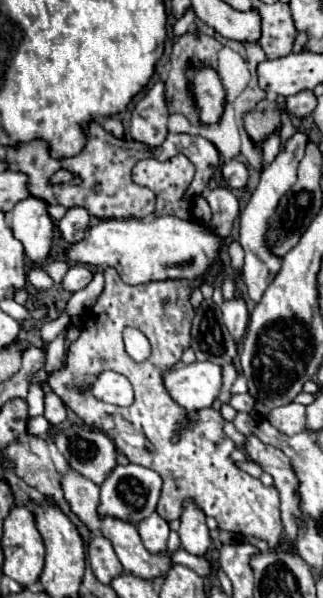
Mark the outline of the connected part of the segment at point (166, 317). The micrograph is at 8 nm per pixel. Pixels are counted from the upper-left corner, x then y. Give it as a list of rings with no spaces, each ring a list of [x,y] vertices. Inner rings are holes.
[[[107,268],[103,274],[105,274],[103,294],[99,296],[97,304],[91,308],[91,314],[89,314],[87,322],[83,324],[79,338],[75,342],[71,342],[65,366],[51,374],[51,378],[49,378],[51,390],[55,390],[55,394],[85,424],[105,432],[115,442],[117,450],[129,458],[129,462],[147,466],[163,478],[163,490],[161,490],[161,498],[157,504],[157,514],[163,520],[167,520],[167,522],[177,520],[183,512],[183,502],[193,500],[203,510],[205,516],[213,516],[217,520],[219,530],[227,530],[227,532],[235,532],[235,534],[243,534],[243,536],[255,536],[255,538],[267,540],[271,548],[281,550],[279,544],[283,540],[283,526],[281,526],[281,518],[279,518],[279,492],[275,490],[275,486],[267,488],[261,484],[259,478],[253,478],[247,472],[243,472],[241,468],[237,468],[237,464],[231,458],[231,452],[237,446],[233,444],[231,438],[225,436],[225,432],[223,432],[225,420],[219,410],[207,408],[207,410],[187,412],[187,410],[183,410],[183,406],[179,406],[167,394],[167,388],[163,384],[163,372],[167,372],[171,366],[175,366],[175,362],[181,360],[183,350],[189,348],[189,340],[191,340],[189,332],[191,332],[193,314],[195,314],[193,306],[189,302],[189,296],[195,286],[201,286],[201,280],[193,280],[193,282],[163,280],[163,282],[147,282],[147,284],[139,284],[139,286],[129,286],[119,278],[115,268]],[[127,326],[141,330],[147,336],[147,340],[151,342],[151,356],[145,362],[135,362],[125,352],[123,330]],[[105,370],[113,370],[113,372],[127,376],[127,380],[131,382],[131,386],[135,390],[135,402],[131,406],[127,406],[127,408],[111,406],[105,402],[99,402],[89,392],[79,392],[73,388],[79,384],[93,382],[97,378],[97,374],[105,372]],[[175,434],[179,434],[177,442],[173,442]]]

